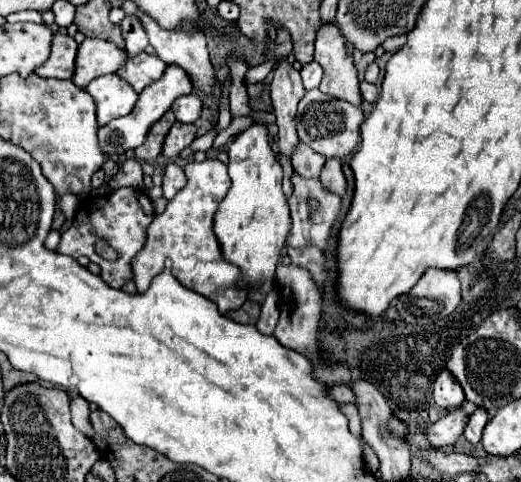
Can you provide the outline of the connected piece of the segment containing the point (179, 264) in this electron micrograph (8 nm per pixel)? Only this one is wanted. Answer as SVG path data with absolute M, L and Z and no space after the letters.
M205 159L203 163L193 161L185 165L185 175L187 185L169 201L161 215L155 215L147 231L147 245L133 259L133 281L137 283L137 291L149 289L153 277L165 269L165 261L171 261L175 279L191 291L211 299L219 307L219 313L239 309L249 295L245 287L239 287L241 269L225 261L213 233L213 217L231 185L227 165L219 159Z

